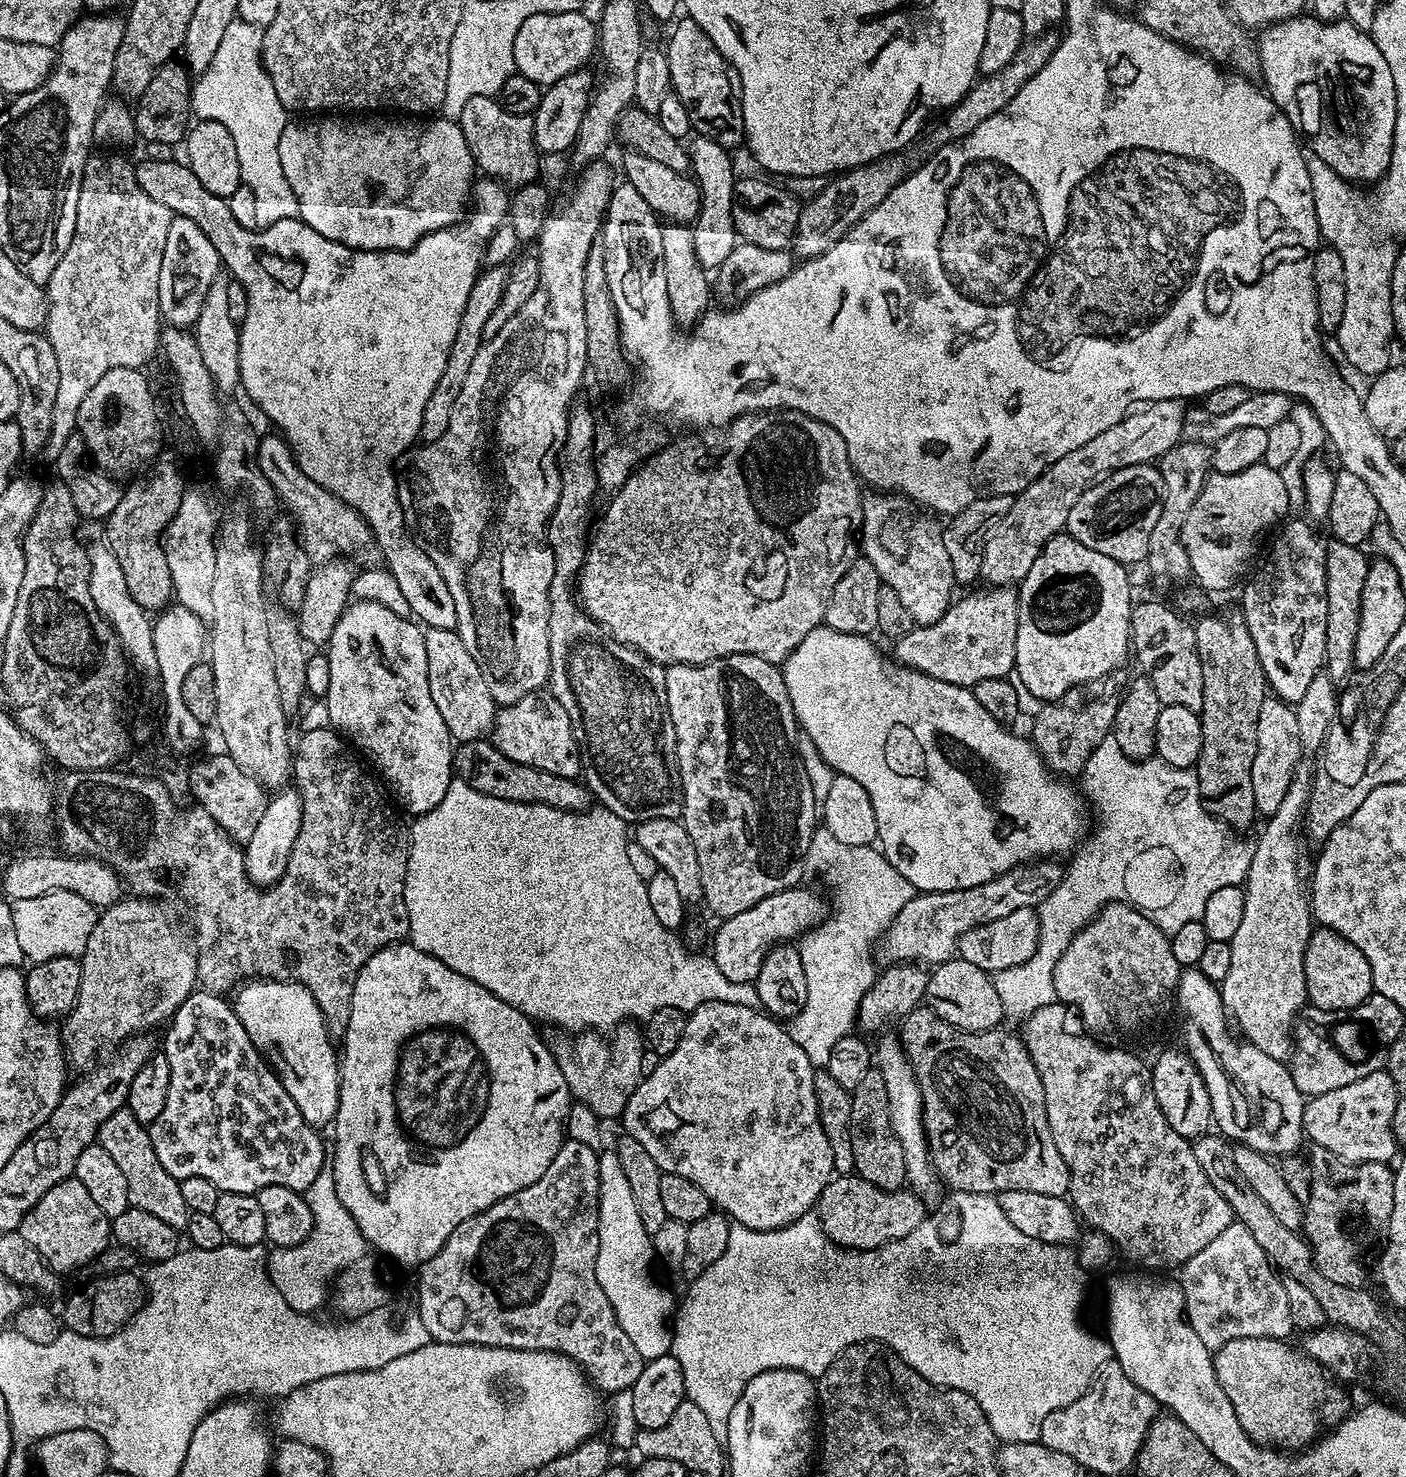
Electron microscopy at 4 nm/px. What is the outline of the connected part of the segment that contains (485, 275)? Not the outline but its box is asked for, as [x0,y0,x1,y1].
[419,267,509,442]

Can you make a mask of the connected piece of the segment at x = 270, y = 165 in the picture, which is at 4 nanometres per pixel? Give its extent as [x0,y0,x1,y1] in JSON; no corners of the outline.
[192,18,300,226]

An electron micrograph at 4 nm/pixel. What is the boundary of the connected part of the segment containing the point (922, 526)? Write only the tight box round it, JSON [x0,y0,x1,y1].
[863,495,954,626]

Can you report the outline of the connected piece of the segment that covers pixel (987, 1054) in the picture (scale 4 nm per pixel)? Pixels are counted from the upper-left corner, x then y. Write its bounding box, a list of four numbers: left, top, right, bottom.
[898,1006,1068,1197]

